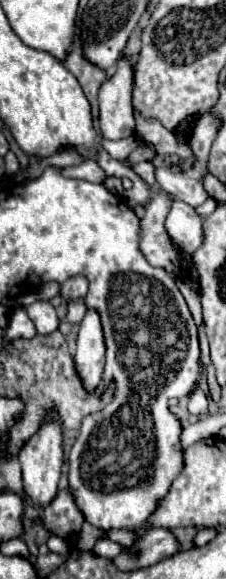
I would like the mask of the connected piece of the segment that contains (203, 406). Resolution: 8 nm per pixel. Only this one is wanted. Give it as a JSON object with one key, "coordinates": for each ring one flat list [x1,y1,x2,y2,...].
{"coordinates":[[195,388,193,394,189,396,189,404,187,404,189,412,191,414,203,414,203,412,207,412,207,406,209,406,209,396,203,390]]}

